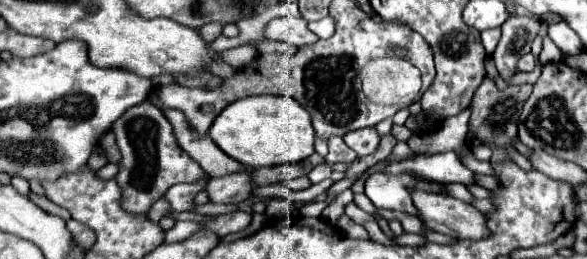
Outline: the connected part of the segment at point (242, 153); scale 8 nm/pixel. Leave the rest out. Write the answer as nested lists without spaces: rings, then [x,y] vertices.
[[[254,95],[234,101],[216,117],[208,135],[226,155],[252,169],[300,163],[314,153],[314,129],[306,109],[280,95]]]

